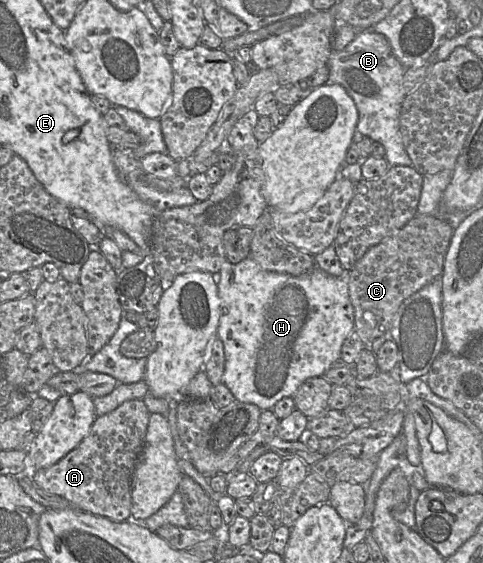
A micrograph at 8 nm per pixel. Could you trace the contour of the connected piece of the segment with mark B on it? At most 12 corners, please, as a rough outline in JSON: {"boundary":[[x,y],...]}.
{"boundary":[[362,30],[328,58],[326,84],[390,166],[413,166],[400,132],[406,68]]}

